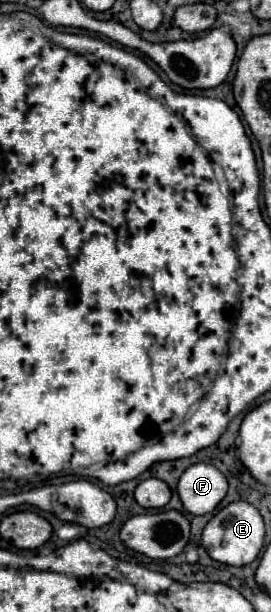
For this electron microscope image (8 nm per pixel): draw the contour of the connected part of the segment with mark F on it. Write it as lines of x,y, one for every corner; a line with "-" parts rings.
211,464
189,466
177,484
183,508
195,516
213,512
227,494
227,478

